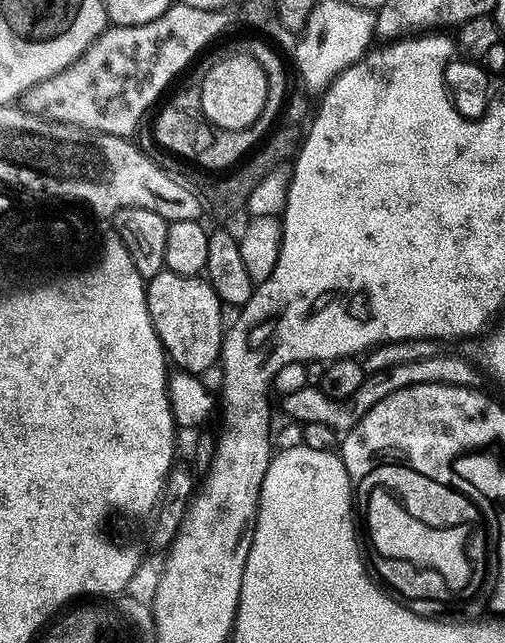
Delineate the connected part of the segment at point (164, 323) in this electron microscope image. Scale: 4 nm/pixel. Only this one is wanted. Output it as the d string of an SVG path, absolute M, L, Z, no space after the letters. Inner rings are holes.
M167 270L147 281L148 313L164 346L167 359L181 372L204 374L220 359L224 342L221 302L207 279L183 276Z

